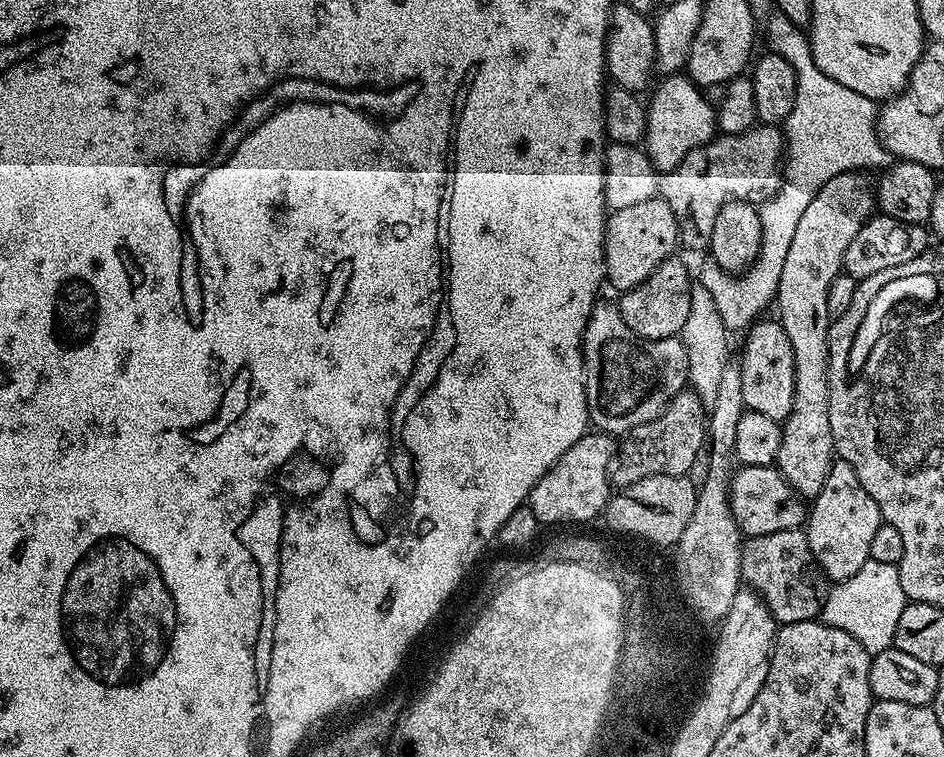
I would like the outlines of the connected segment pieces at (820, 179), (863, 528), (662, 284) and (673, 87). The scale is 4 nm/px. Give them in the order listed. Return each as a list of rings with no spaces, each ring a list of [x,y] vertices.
[[[774,14],[768,20],[768,45],[771,51],[777,52],[790,66],[794,66],[794,74],[798,78],[798,94],[794,98],[794,110],[790,110],[787,120],[782,125],[784,139],[786,141],[786,159],[782,164],[782,179],[780,189],[759,205],[760,221],[762,222],[762,242],[760,243],[760,254],[756,261],[749,268],[744,269],[739,274],[733,274],[720,267],[715,262],[709,262],[698,272],[698,284],[705,287],[710,292],[714,303],[718,306],[718,313],[729,333],[743,333],[752,327],[757,320],[765,315],[764,312],[769,307],[773,307],[778,290],[778,282],[782,278],[782,265],[786,262],[786,254],[790,250],[790,242],[794,238],[794,229],[798,226],[798,221],[802,214],[806,214],[806,206],[814,202],[814,194],[843,172],[860,172],[868,170],[864,168],[876,168],[880,170],[889,163],[890,153],[884,148],[880,141],[879,134],[876,133],[876,117],[878,115],[877,101],[866,98],[854,90],[849,90],[847,86],[842,86],[842,82],[834,82],[830,74],[822,74],[814,62],[812,46],[807,35],[804,36],[801,29],[790,18],[781,14]]]
[[[837,459],[826,474],[822,490],[811,501],[806,516],[806,535],[815,567],[832,582],[849,580],[869,560],[870,542],[882,523],[878,502],[866,494],[866,486],[858,482],[854,466]]]
[[[673,254],[646,278],[638,286],[623,293],[619,297],[618,307],[626,326],[634,330],[647,340],[665,340],[671,336],[679,337],[686,326],[686,320],[690,315],[691,308],[691,290],[694,285],[694,276],[688,273],[688,268],[679,260],[679,255]]]
[[[687,75],[665,76],[659,81],[660,89],[647,101],[648,121],[642,147],[648,153],[656,171],[663,174],[674,170],[690,154],[690,150],[703,148],[717,135],[716,108],[705,93],[688,79]]]

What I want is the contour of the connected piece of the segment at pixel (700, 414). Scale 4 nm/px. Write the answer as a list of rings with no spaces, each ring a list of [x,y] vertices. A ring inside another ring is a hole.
[[[685,390],[672,399],[669,407],[658,418],[649,424],[633,428],[623,437],[624,456],[628,459],[628,468],[637,477],[653,476],[654,474],[670,474],[671,476],[688,476],[691,468],[695,466],[704,444],[706,448],[706,404],[699,399],[692,390]]]

